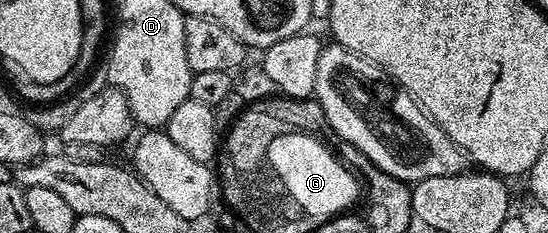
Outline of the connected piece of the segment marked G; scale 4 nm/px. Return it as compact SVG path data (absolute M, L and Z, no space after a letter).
M304 134L282 137L282 141L274 141L270 157L274 157L274 165L278 173L282 173L285 185L290 185L292 194L310 209L310 213L330 213L336 217L347 212L353 206L350 204L360 197L359 178L353 177L337 156L315 137Z

